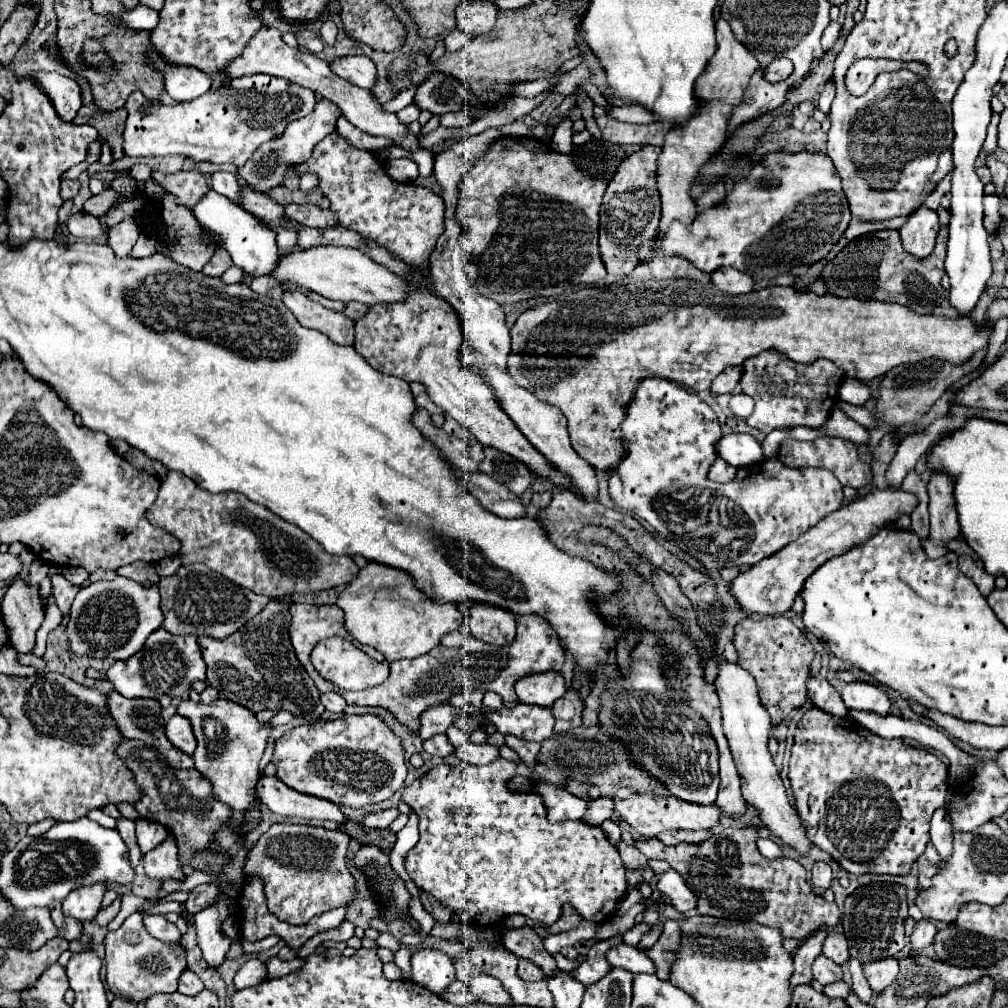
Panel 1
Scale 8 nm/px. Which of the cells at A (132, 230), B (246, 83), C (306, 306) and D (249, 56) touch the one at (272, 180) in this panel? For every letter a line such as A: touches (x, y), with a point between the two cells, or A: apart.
A: apart
B: touches (280, 135)
C: apart
D: touches (335, 105)

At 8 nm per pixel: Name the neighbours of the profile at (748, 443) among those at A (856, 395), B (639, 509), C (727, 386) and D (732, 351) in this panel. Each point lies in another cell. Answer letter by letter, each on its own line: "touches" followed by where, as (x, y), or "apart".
A: apart
B: touches (717, 444)
C: apart
D: apart

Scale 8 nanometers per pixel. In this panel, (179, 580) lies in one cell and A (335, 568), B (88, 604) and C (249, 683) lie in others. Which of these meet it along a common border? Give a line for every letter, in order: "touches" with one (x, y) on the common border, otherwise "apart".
A: touches (224, 576)
B: touches (160, 606)
C: touches (238, 629)

